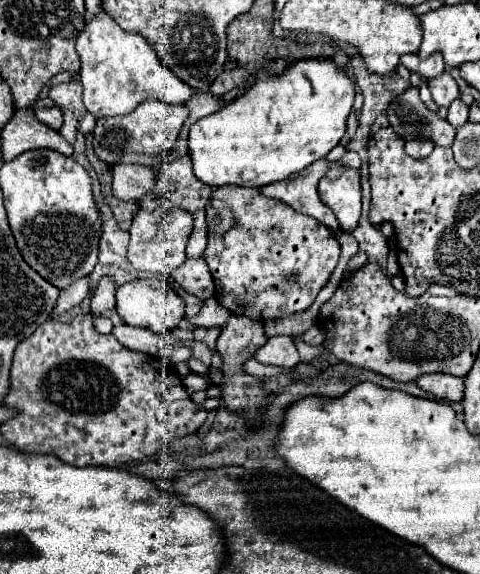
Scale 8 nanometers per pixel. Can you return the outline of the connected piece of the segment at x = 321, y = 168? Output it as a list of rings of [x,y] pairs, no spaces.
[[[322,158],[320,162],[314,162],[308,166],[308,170],[300,170],[300,174],[292,174],[292,178],[286,178],[284,182],[274,182],[272,186],[264,186],[262,192],[286,202],[296,212],[308,214],[320,222],[324,222],[332,232],[336,232],[340,226],[336,222],[336,216],[328,206],[322,204],[318,198],[318,182],[324,178],[324,174],[330,170],[334,162]]]

